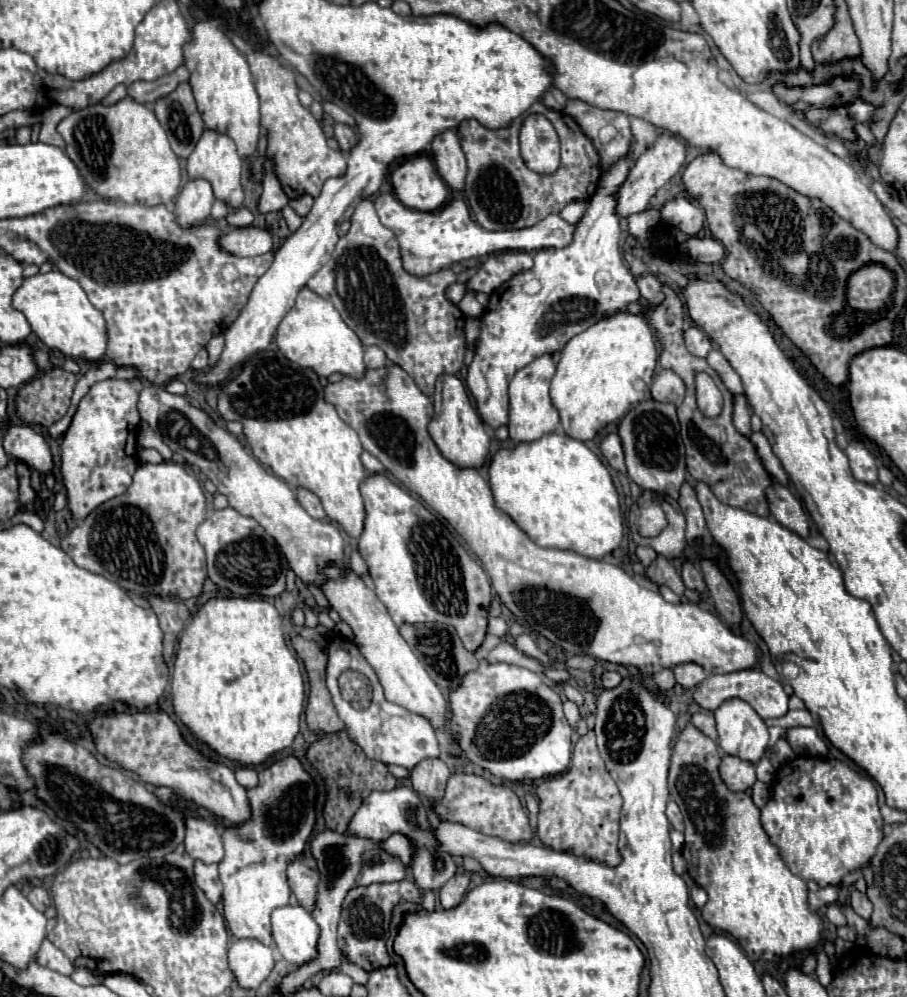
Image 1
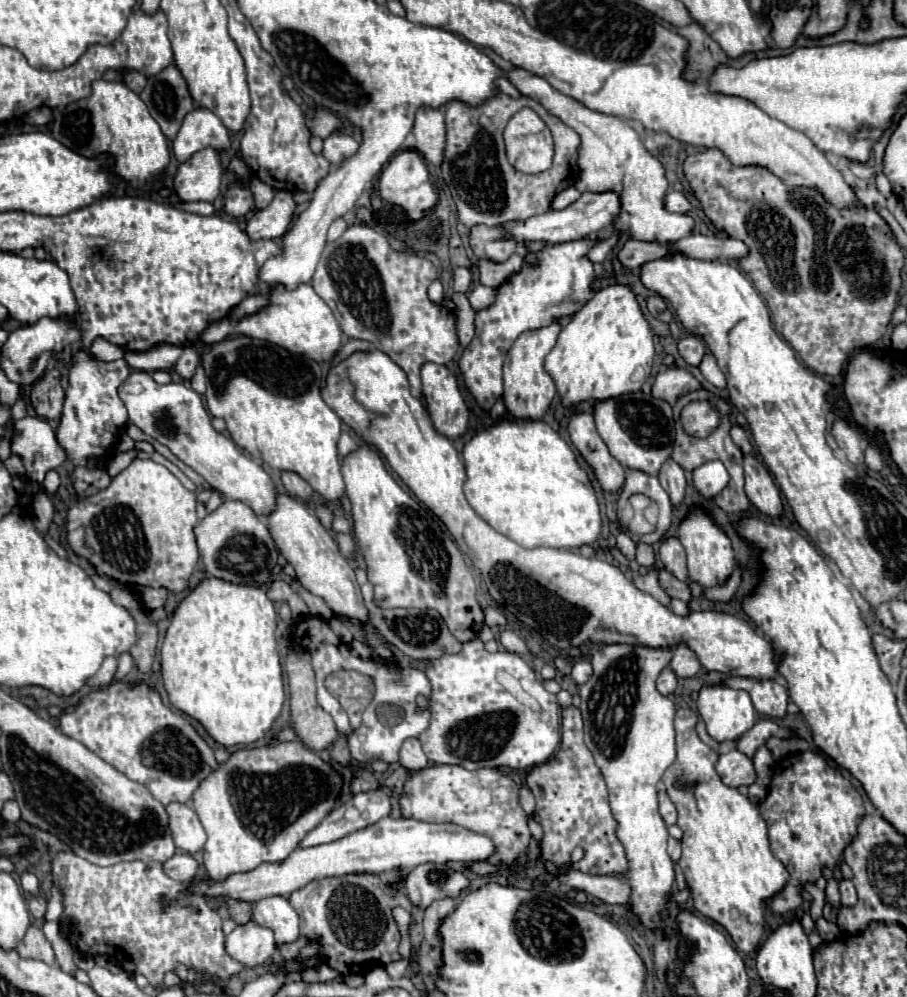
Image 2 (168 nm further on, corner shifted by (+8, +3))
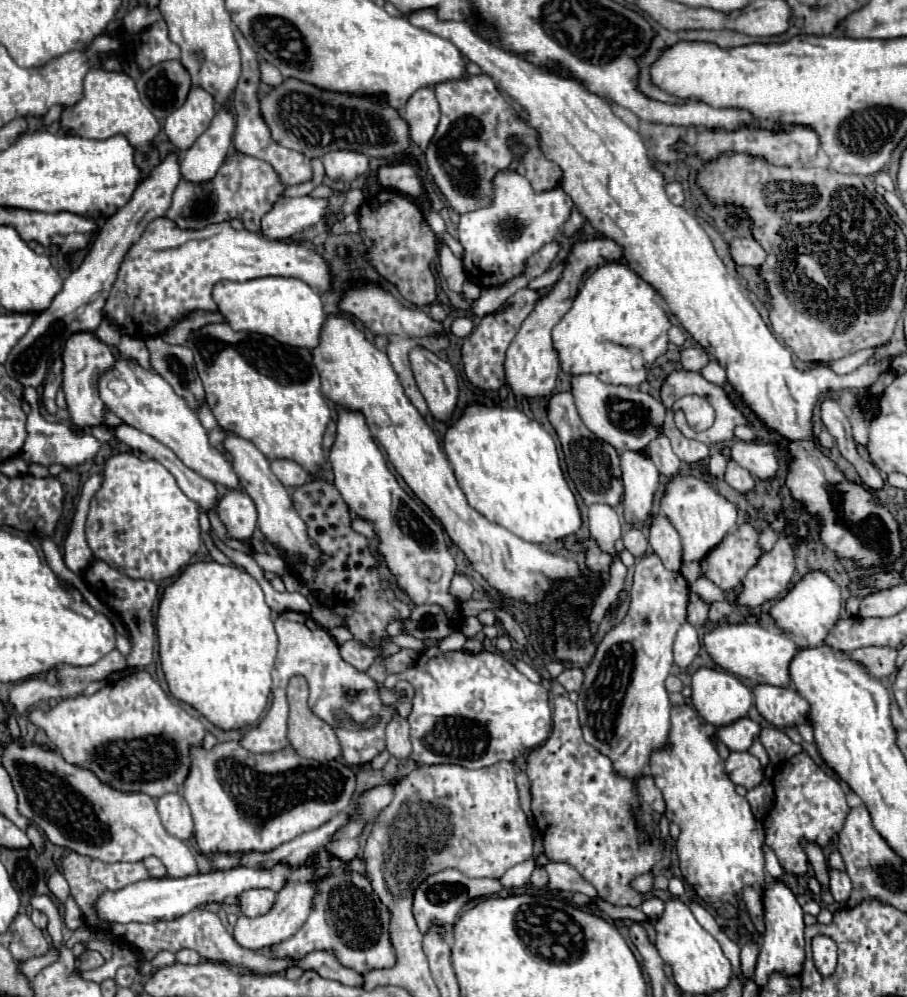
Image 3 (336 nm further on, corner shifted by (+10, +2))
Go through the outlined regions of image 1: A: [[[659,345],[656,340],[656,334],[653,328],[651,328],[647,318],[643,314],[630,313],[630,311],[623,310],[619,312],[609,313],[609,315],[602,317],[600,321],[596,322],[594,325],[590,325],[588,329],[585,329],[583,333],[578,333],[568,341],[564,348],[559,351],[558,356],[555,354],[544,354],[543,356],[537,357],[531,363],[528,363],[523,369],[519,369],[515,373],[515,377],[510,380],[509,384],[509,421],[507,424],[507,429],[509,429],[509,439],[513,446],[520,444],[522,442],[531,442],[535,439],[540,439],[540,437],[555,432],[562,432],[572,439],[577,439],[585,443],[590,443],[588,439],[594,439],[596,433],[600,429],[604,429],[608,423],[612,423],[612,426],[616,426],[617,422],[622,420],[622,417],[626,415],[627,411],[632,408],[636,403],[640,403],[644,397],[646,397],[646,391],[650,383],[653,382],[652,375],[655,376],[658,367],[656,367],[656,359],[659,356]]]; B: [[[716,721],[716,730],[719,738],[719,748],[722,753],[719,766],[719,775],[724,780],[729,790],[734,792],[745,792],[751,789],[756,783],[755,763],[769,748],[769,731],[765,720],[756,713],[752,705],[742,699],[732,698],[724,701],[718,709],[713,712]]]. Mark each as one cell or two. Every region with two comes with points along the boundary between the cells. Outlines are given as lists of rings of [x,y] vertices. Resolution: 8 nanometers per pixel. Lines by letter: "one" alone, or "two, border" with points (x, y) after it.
A: two, border (557, 356), (548, 394), (558, 411), (561, 430)
B: two, border (722, 754), (727, 753), (739, 756), (754, 763)

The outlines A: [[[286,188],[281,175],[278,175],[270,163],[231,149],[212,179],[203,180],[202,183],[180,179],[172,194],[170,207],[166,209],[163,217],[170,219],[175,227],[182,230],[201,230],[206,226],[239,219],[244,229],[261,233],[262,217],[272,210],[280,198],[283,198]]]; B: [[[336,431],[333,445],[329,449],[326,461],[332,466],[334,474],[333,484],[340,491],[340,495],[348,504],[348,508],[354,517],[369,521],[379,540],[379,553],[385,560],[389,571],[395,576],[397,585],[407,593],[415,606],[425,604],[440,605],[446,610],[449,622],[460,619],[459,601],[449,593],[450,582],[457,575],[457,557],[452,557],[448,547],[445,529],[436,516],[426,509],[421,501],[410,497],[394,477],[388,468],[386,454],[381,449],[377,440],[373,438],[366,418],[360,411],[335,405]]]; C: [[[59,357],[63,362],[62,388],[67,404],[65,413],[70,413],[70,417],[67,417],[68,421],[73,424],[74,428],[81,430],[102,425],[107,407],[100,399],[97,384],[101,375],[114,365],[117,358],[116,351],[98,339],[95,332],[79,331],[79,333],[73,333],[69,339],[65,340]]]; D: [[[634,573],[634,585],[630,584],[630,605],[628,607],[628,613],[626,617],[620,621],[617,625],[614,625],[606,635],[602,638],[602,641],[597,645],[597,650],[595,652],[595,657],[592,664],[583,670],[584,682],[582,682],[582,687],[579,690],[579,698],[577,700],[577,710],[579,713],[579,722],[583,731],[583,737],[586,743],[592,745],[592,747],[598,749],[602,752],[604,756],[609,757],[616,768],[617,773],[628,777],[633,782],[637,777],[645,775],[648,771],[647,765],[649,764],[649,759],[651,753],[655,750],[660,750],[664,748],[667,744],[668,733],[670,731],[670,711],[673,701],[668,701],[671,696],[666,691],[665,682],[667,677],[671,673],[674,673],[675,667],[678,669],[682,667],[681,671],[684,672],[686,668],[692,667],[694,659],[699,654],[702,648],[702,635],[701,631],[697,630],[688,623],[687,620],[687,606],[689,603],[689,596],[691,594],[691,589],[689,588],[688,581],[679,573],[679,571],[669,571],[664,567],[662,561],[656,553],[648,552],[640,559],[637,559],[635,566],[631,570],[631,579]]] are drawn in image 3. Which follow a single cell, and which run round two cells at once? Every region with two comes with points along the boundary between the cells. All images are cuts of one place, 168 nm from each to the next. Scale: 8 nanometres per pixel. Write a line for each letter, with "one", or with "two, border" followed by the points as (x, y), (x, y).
A: one
B: one
C: one
D: two, border (686, 619), (676, 631), (672, 644), (672, 658), (675, 666)

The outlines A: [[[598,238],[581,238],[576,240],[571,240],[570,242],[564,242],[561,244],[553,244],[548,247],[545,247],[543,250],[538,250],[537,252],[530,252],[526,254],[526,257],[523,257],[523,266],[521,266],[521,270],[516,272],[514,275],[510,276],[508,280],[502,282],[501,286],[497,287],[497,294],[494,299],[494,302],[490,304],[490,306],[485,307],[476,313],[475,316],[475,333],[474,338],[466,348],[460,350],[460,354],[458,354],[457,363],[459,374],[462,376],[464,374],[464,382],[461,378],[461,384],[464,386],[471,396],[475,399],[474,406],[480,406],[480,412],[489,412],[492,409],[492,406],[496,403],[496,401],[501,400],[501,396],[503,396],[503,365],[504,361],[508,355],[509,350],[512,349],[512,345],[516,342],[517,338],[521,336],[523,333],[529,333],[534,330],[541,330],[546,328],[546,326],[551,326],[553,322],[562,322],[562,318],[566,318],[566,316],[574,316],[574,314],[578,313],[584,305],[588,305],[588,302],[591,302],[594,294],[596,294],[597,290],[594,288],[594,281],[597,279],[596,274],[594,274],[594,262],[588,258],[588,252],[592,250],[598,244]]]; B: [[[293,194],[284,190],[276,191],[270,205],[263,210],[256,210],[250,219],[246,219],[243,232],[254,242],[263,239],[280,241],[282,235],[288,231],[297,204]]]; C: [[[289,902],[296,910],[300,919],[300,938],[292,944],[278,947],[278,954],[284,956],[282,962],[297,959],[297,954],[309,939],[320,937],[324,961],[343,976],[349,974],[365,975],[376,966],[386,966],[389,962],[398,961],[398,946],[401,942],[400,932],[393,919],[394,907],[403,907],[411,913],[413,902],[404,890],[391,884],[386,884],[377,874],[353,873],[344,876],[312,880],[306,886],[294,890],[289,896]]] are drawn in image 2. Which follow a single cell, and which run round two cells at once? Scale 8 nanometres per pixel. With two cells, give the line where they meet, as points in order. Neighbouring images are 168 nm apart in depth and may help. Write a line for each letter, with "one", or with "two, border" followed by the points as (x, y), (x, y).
A: one
B: one
C: one

